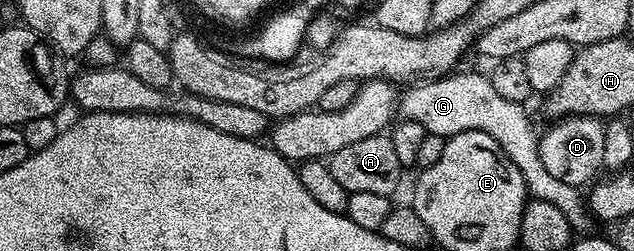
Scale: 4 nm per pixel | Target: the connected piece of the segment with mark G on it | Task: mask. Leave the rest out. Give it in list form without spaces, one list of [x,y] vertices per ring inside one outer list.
[[[451,72],[436,80],[425,80],[420,84],[413,84],[409,90],[400,95],[399,114],[402,119],[412,120],[423,124],[425,131],[431,134],[458,134],[459,132],[487,132],[503,152],[519,168],[519,172],[525,181],[525,189],[533,198],[547,200],[547,204],[555,204],[563,216],[572,219],[576,214],[585,214],[587,210],[587,198],[578,187],[566,184],[551,176],[547,172],[543,160],[539,157],[539,130],[533,127],[529,119],[526,107],[515,100],[507,100],[495,92],[495,84],[484,73],[461,74]]]

